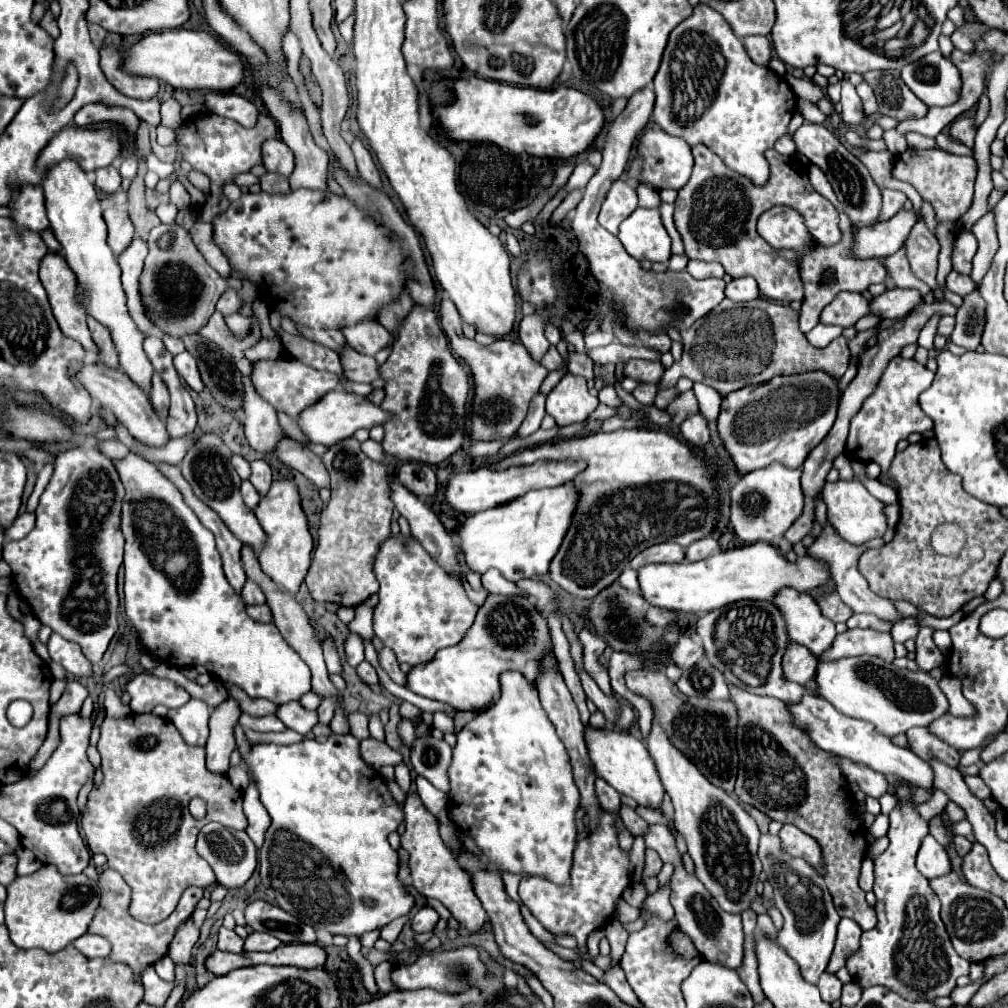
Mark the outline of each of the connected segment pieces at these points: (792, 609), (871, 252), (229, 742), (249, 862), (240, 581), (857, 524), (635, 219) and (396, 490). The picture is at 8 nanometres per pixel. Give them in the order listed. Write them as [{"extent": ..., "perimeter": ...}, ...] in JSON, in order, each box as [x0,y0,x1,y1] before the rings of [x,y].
[{"extent":[773,588,837,658],"perimeter":[[[783,588],[773,602],[783,612],[787,632],[793,642],[807,646],[817,658],[831,648],[837,636],[835,624],[821,614],[817,602],[809,594]]]},{"extent":[851,210,917,260],"perimeter":[[[901,210],[887,222],[877,222],[859,228],[857,232],[853,232],[851,256],[855,256],[857,260],[881,260],[895,254],[907,240],[915,222],[917,214],[913,210]]]},{"extent":[207,698,241,774],"perimeter":[[[227,698],[219,704],[209,720],[209,740],[207,740],[207,768],[215,774],[227,774],[229,770],[229,756],[235,750],[233,728],[241,716],[239,702]]]},{"extent":[197,822,257,888],"perimeter":[[[209,822],[201,828],[197,838],[197,852],[213,868],[217,882],[225,888],[241,888],[257,868],[257,848],[247,832],[225,828],[217,822]]]},{"extent":[157,464,247,594],"perimeter":[[[159,464],[157,466],[161,474],[165,474],[167,478],[171,478],[175,482],[175,486],[181,490],[183,500],[187,502],[187,506],[199,516],[199,520],[203,522],[205,528],[209,528],[215,534],[217,540],[217,550],[223,558],[223,570],[225,576],[229,580],[229,584],[233,586],[233,590],[239,594],[247,576],[243,572],[243,564],[241,564],[241,546],[239,540],[235,540],[235,534],[231,530],[227,530],[227,526],[223,524],[223,520],[219,520],[219,516],[215,512],[211,512],[211,508],[207,508],[207,504],[203,504],[193,492],[191,486],[187,484],[187,480],[183,480],[181,472],[177,466],[171,464]]]},{"extent":[821,480,887,544],"perimeter":[[[839,480],[833,484],[827,482],[821,493],[823,502],[827,504],[827,522],[835,528],[835,532],[843,540],[851,544],[865,544],[867,540],[881,538],[885,534],[887,520],[883,514],[883,502],[875,500],[859,480],[851,480],[851,482]]]},{"extent":[619,208,671,262],"perimeter":[[[637,208],[621,222],[619,240],[635,260],[667,262],[671,256],[671,238],[661,222],[659,208]]]},{"extent":[391,478,461,576],"perimeter":[[[391,478],[391,500],[395,508],[411,524],[411,534],[423,544],[423,548],[447,570],[453,570],[461,576],[461,568],[455,560],[453,538],[443,528],[437,514],[403,484]]]}]

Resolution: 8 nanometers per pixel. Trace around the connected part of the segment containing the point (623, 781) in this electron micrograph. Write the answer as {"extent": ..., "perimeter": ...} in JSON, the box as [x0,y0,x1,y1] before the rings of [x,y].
{"extent":[585,728,665,808],"perimeter":[[[587,728],[585,742],[587,742],[589,756],[595,764],[595,772],[599,778],[605,778],[619,794],[633,798],[639,806],[661,808],[661,802],[665,798],[665,788],[661,784],[653,758],[641,740],[637,740],[631,734],[619,732],[619,730]]]}

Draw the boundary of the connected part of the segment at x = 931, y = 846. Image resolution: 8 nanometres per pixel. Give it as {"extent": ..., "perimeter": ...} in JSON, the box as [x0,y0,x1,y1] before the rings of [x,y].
{"extent":[917,834,951,878],"perimeter":[[[931,834],[923,838],[923,844],[917,854],[917,868],[925,878],[945,876],[951,872],[951,864],[945,848]]]}

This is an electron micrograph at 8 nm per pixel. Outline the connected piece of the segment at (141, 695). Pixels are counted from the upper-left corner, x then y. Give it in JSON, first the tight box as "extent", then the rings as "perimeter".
{"extent":[127,674,191,714],"perimeter":[[[139,674],[137,678],[133,678],[127,684],[127,692],[131,694],[131,710],[137,714],[151,712],[157,704],[179,708],[191,698],[191,694],[183,686],[151,674]]]}

